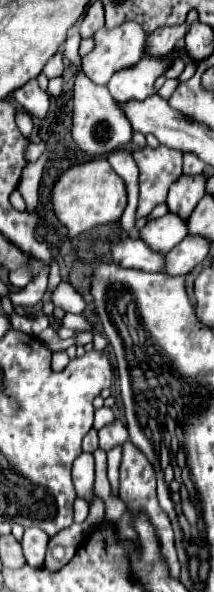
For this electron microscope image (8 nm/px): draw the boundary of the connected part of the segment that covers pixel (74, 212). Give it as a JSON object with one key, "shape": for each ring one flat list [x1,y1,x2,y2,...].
{"shape":[[96,157,62,171,52,185,50,199,58,221,66,225,68,235,74,237,96,225,118,221,126,207,126,189,123,180,115,173,108,160]]}

